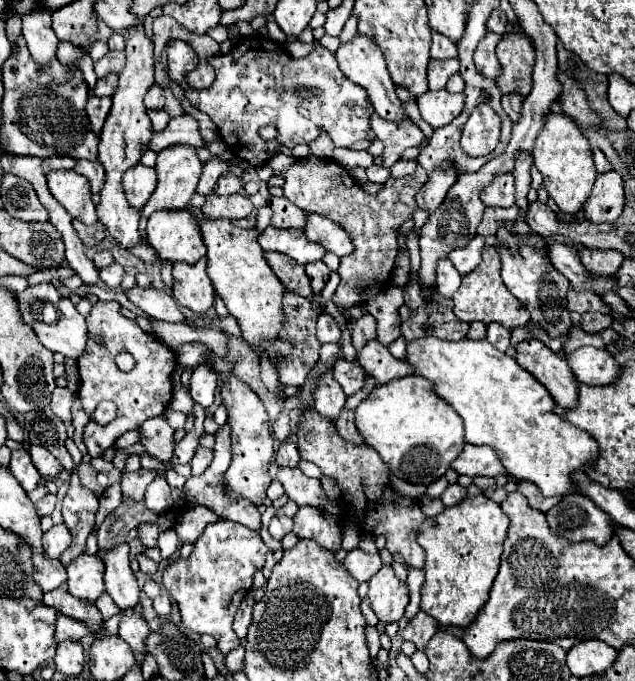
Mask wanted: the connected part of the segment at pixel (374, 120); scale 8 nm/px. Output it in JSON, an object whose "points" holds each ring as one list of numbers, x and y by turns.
{"points":[[371,114,371,128,375,132,375,136,385,144,383,150,383,168,391,168,403,154,405,148,409,146,419,146,423,142,423,132,409,120,401,120,401,122,389,122,379,118,377,114]]}

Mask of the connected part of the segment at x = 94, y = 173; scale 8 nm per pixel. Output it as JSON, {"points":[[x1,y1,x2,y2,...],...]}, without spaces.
{"points":[[77,160,75,172,83,174,91,182,93,194,101,192,103,184,105,184,105,170,103,170,103,166,101,166,99,160,95,160,95,162,91,162,91,160]]}

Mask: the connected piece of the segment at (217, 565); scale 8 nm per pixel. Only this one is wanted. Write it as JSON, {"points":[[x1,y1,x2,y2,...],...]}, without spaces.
{"points":[[219,520,205,528,187,560,171,560,163,572,163,586,171,598,177,600,183,624,197,634,215,636,219,640,217,648,223,654,229,654,239,646,239,638,231,624,241,600,253,584,253,574,263,568,267,552,269,548,261,540,259,532,231,520]]}

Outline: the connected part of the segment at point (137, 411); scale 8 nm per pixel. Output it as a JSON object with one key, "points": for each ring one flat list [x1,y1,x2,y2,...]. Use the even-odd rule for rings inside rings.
{"points":[[97,302,91,308,91,314,87,316,87,348,85,354,77,358,79,368,79,398,83,404,83,410,87,414,95,412,95,404,101,400,111,400,117,406,117,418,105,426,91,420,85,426,85,444,93,458,101,456,101,448,113,445,127,430,137,430,145,420,153,416,161,416,173,396,173,384,171,374,177,368,175,352,165,346,157,336,147,334,139,328,135,320,129,320,119,314,117,302],[97,338,103,340,103,344,97,344],[119,352,129,352,135,358,135,368,131,372,121,372,115,366,115,356]]}

